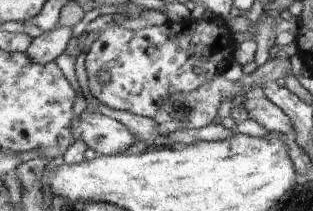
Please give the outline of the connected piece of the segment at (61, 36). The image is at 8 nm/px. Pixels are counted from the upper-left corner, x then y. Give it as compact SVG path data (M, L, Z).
M61 27L53 31L45 31L32 40L27 54L37 64L49 64L57 60L65 50L69 40L73 38L72 27Z

